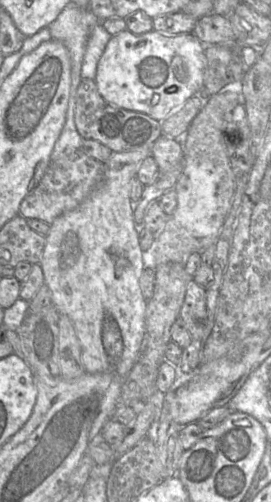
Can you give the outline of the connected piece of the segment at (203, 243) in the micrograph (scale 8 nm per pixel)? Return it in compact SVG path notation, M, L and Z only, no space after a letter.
M202 91L161 121L162 136L172 139L186 131L187 135L184 140L184 166L174 187L177 207L156 235L149 256L151 265L184 264L190 254L214 247L230 211L235 188L223 137L225 116L239 103L243 104L243 97L236 92L218 92L206 97L205 91Z

